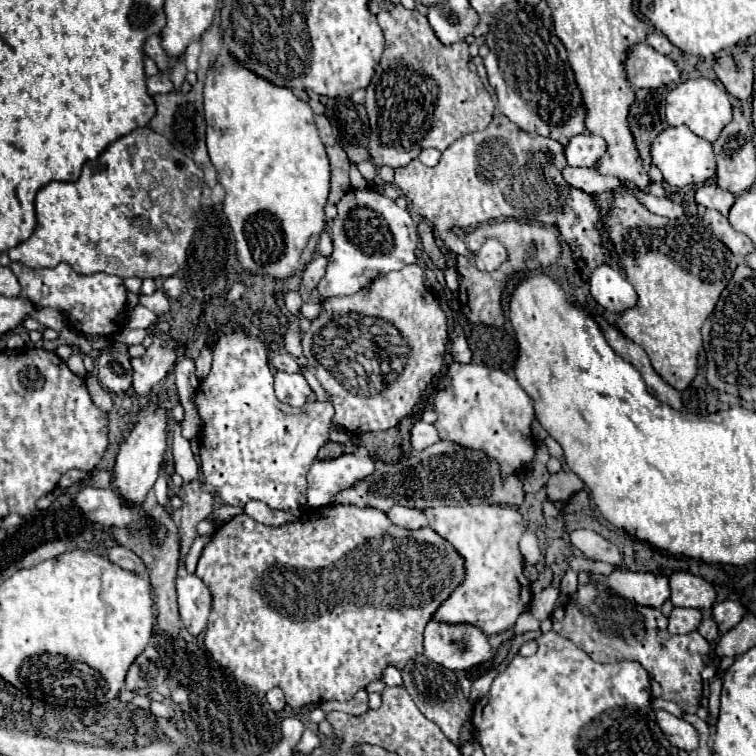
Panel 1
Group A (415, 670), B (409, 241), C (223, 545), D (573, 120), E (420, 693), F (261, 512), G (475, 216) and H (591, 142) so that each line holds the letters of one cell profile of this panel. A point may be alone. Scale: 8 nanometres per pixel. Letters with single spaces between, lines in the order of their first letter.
A E
B
C
D
F
G
H

